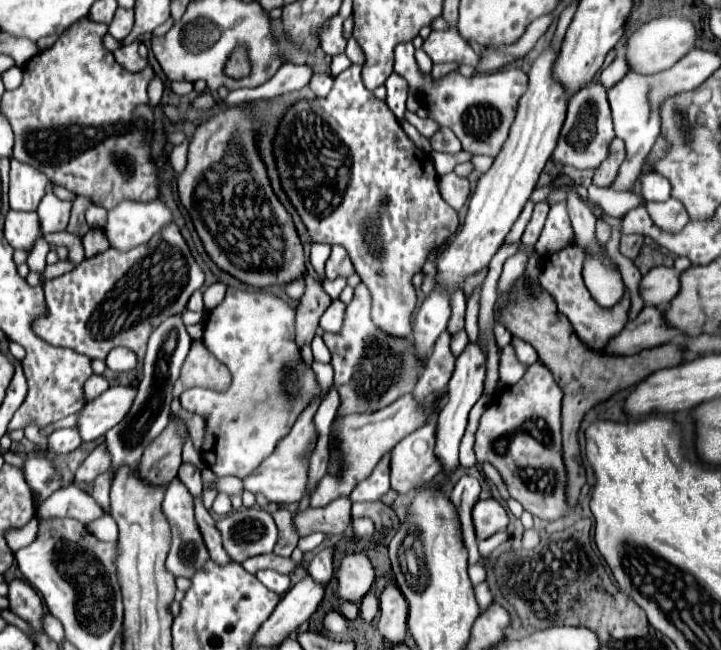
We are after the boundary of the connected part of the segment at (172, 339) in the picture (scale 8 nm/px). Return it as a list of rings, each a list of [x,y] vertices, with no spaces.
[[[181,313],[175,317],[167,317],[167,321],[163,321],[159,327],[153,329],[149,343],[147,343],[143,375],[141,375],[141,381],[137,383],[137,397],[133,401],[133,407],[125,415],[125,419],[119,425],[115,425],[113,429],[109,429],[109,433],[107,433],[107,449],[111,453],[113,467],[109,473],[103,473],[93,481],[93,499],[99,501],[99,505],[105,511],[109,509],[109,487],[111,487],[111,479],[113,479],[115,471],[125,463],[135,469],[135,465],[139,465],[139,459],[141,459],[147,443],[153,441],[167,427],[169,415],[171,415],[171,399],[173,399],[171,389],[179,377],[179,369],[181,369],[189,349],[191,349],[191,337],[185,331]]]

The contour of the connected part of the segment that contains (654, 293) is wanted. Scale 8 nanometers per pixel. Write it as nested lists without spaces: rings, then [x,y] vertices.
[[[653,267],[639,281],[639,293],[645,305],[659,307],[661,303],[669,303],[679,291],[679,275],[675,269]]]

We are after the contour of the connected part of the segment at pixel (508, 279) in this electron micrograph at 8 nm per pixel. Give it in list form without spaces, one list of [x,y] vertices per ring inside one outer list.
[[[521,245],[519,249],[521,249],[521,251],[517,251],[515,255],[511,255],[511,257],[505,261],[505,265],[503,265],[503,273],[501,273],[501,279],[499,279],[499,303],[503,301],[503,293],[505,293],[505,291],[511,291],[511,289],[517,285],[517,281],[521,279],[521,275],[525,273],[529,253],[535,253],[533,247]]]

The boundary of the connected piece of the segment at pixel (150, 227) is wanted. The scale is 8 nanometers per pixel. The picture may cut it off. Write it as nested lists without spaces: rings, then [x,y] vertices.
[[[161,199],[149,203],[123,201],[109,211],[109,223],[103,231],[113,249],[127,251],[147,243],[169,221],[173,215]]]

